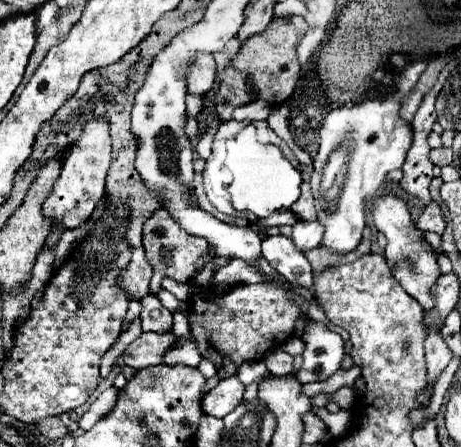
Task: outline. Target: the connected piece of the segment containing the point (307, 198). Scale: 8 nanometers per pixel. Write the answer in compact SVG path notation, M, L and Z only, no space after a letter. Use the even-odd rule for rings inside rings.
M303 183L301 185L301 195L299 199L293 203L293 209L291 209L299 219L303 221L315 221L315 205L313 205L313 193L311 193L311 185L309 183Z

